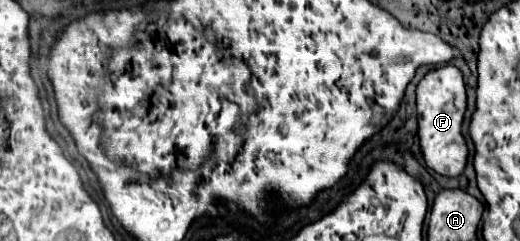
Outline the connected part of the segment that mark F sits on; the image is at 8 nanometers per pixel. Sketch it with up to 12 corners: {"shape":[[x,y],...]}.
{"shape":[[433,68],[417,86],[425,162],[445,176],[465,170],[465,80]]}

